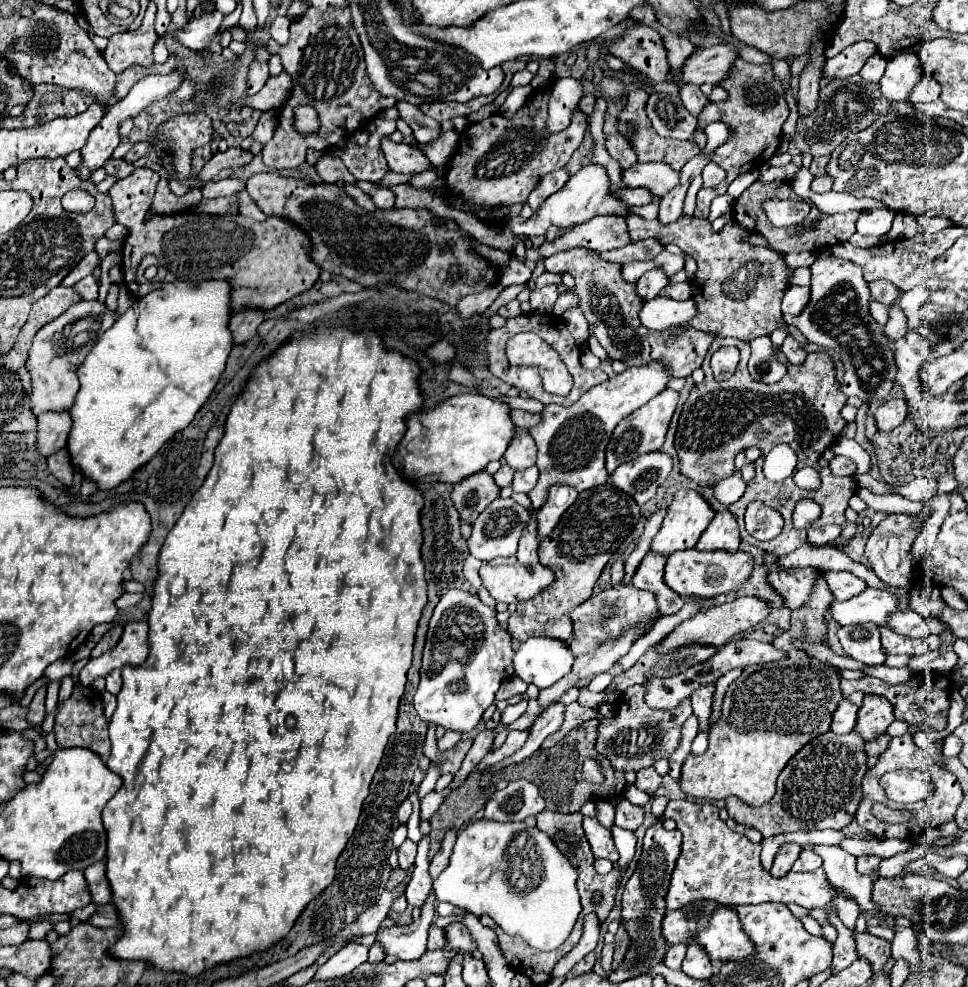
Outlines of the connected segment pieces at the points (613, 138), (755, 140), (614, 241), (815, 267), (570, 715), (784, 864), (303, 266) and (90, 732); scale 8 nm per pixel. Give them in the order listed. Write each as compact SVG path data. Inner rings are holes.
M609 134L607 136L607 150L609 154L621 164L621 170L629 170L633 164L637 164L637 154L631 148L631 144L619 136L619 134Z
M739 58L731 78L725 80L723 84L723 88L727 88L729 92L729 98L725 102L713 102L705 106L705 112L701 112L701 120L699 120L701 126L707 126L713 120L723 120L725 124L737 128L735 130L737 136L721 144L713 154L713 162L721 164L721 168L727 170L727 178L725 178L727 184L731 184L743 172L759 170L779 148L781 126L789 116L789 108L781 90L773 82L775 78L771 72L771 64L757 66Z
M595 216L585 224L575 226L565 236L557 238L555 242L545 242L541 250L527 250L527 260L543 260L559 250L569 250L577 246L593 248L599 252L617 250L631 242L627 232L627 218L625 216Z
M819 256L811 264L809 306L801 316L785 316L785 322L797 326L809 342L841 358L845 366L841 392L845 396L857 396L863 404L887 400L897 376L893 344L885 336L883 326L869 312L869 294L869 284L863 280L863 272L857 264L837 256Z
M577 700L575 702L571 702L567 708L565 708L565 722L563 722L563 726L555 732L555 734L551 734L551 736L547 736L545 740L543 740L543 748L551 748L553 744L557 744L571 728L575 728L575 726L579 726L579 724L583 724L585 720L589 720L589 718L595 718L595 712L591 710L591 708L587 708L587 706L581 706Z
M785 844L785 846L781 846L779 852L775 854L771 876L775 876L775 878L787 876L787 872L791 870L791 866L799 858L799 854L801 854L801 846L799 844Z
M135 168L127 178L119 180L111 190L109 196L113 200L115 208L115 220L123 226L127 226L129 236L123 244L123 260L125 260L125 284L133 294L135 292L135 270L145 254L155 254L159 264L167 268L167 282L177 280L207 280L207 278L227 278L233 282L233 310L237 312L241 306L261 306L261 308L275 308L283 304L285 300L291 300L293 296L313 288L313 284L319 280L321 266L311 258L311 238L309 234L299 228L295 222L279 216L267 216L267 220L257 222L253 218L247 218L243 214L203 214L203 212L181 212L181 214L157 214L151 218L147 226L143 226L143 216L147 214L147 208L153 202L155 188L159 184L161 176L153 172L151 168Z
M75 686L73 694L67 700L61 700L57 704L53 732L55 732L59 748L81 746L99 754L103 762L109 758L111 740L107 734L107 718L103 714L103 700L101 700L101 694L91 686Z

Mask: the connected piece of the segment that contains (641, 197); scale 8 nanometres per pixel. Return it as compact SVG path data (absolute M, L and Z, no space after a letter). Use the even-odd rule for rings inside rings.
M635 188L635 190L619 190L615 192L617 198L621 198L623 202L627 202L629 206L645 206L653 200L653 194L647 188Z

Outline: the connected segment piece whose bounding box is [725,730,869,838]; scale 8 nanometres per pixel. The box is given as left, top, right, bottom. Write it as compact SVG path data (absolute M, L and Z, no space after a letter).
M833 732L813 738L805 748L789 760L777 780L775 796L763 806L749 806L739 798L725 800L727 812L739 824L757 828L765 838L783 832L811 832L811 830L843 830L855 820L861 802L861 780L867 774L865 740L859 732L837 736Z

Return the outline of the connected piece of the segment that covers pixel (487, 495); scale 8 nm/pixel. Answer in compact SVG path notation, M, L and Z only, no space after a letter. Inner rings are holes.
M477 472L455 484L451 500L459 512L461 522L473 526L475 518L495 500L499 498L501 488L495 484L489 472Z

